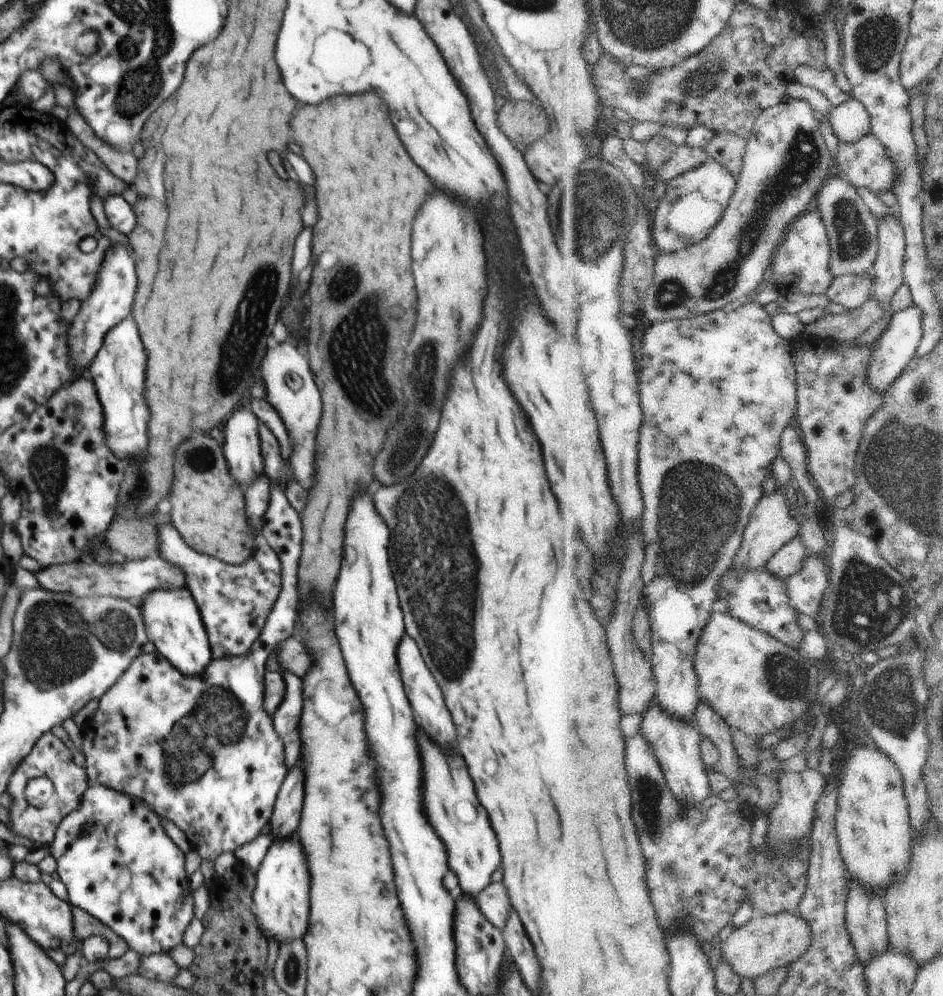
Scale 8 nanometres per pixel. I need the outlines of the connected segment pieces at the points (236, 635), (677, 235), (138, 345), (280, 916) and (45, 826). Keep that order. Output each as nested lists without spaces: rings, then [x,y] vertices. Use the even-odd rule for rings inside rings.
[[[171,522],[158,528],[157,551],[170,564],[175,564],[185,576],[185,586],[198,605],[211,646],[212,658],[244,656],[260,636],[274,602],[280,594],[282,566],[276,552],[262,538],[252,557],[231,565],[220,559],[188,548]]]
[[[716,160],[672,179],[655,212],[653,233],[660,254],[677,253],[708,238],[728,210],[738,188],[737,179],[725,164]]]
[[[124,320],[108,332],[102,350],[98,352],[92,368],[89,368],[103,412],[106,412],[106,446],[120,458],[140,458],[148,448],[148,420],[150,410],[144,400],[144,380],[146,380],[146,348],[140,340],[134,320]]]
[[[292,837],[274,841],[269,846],[257,872],[254,899],[255,920],[259,930],[269,940],[274,938],[279,944],[292,939],[302,939],[307,931],[310,910],[310,874],[306,866],[306,856],[300,842]]]
[[[50,730],[43,734],[30,750],[30,754],[16,767],[12,773],[7,792],[13,797],[14,804],[9,810],[11,813],[10,826],[7,826],[13,833],[28,837],[38,846],[48,847],[57,831],[60,821],[73,810],[76,810],[81,803],[81,796],[89,787],[91,781],[86,771],[73,761],[71,751],[64,742],[55,736]],[[32,778],[48,778],[53,782],[55,793],[51,802],[44,810],[34,807],[26,802],[23,792],[26,783]]]

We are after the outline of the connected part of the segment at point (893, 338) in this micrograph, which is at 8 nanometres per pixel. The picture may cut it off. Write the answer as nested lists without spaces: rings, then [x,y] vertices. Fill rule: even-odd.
[[[918,305],[897,312],[888,328],[882,333],[873,348],[873,360],[869,368],[869,382],[877,393],[886,394],[891,386],[907,371],[909,364],[916,360],[923,336],[925,312]]]

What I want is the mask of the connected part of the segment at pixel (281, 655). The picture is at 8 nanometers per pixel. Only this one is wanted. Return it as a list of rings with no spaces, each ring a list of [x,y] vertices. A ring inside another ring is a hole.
[[[296,638],[283,640],[275,646],[274,650],[272,651],[272,659],[274,661],[274,658],[278,658],[278,662],[275,662],[275,664],[279,669],[292,672],[298,678],[302,678],[308,672],[310,664],[312,664],[308,648],[302,642],[298,642]]]

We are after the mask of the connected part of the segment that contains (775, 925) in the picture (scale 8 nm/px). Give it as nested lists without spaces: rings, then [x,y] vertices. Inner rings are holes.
[[[784,911],[773,915],[756,915],[747,925],[734,930],[732,934],[722,944],[723,956],[729,960],[733,969],[743,976],[756,980],[774,969],[790,967],[797,960],[800,960],[813,946],[814,929],[809,920],[802,915],[792,914],[792,912]]]

